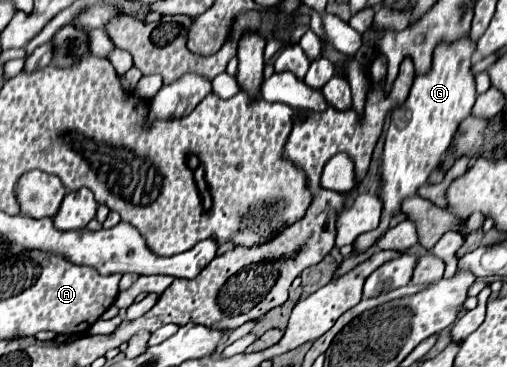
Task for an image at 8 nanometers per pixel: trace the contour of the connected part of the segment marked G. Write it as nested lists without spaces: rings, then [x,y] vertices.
[[[470,35],[460,37],[454,43],[438,43],[432,57],[432,67],[424,75],[414,77],[408,99],[392,109],[390,127],[386,133],[384,155],[380,165],[380,199],[384,203],[382,221],[376,231],[364,233],[354,243],[354,253],[364,253],[386,229],[388,221],[400,213],[402,199],[416,195],[418,187],[428,181],[432,169],[438,167],[442,153],[446,153],[452,135],[462,119],[466,119],[476,101],[476,83],[472,75],[472,53],[476,43]]]

